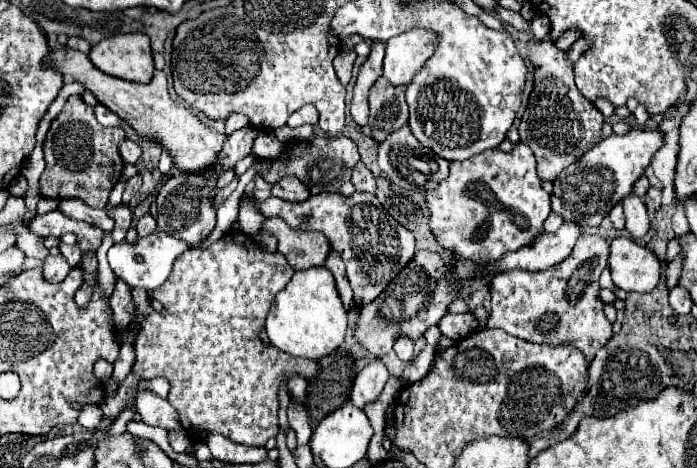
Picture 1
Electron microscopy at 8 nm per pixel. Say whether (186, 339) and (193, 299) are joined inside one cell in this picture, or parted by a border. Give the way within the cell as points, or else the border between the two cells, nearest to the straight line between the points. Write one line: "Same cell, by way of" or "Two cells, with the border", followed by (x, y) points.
Same cell, by way of (189, 319)

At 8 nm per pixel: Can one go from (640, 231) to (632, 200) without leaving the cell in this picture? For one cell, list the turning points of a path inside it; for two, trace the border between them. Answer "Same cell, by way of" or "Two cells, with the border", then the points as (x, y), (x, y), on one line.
Same cell, by way of (632, 216)

